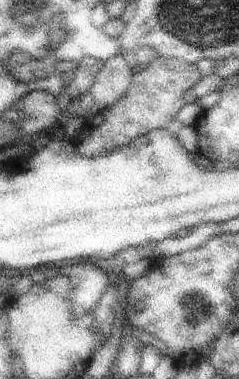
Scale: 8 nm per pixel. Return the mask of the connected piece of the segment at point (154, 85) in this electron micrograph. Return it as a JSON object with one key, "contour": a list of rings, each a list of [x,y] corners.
{"contour":[[[152,54],[150,64],[144,70],[136,70],[130,82],[128,92],[122,100],[118,100],[112,108],[94,112],[88,120],[84,120],[78,136],[76,136],[76,150],[84,158],[96,158],[104,150],[124,148],[130,146],[134,140],[146,136],[150,130],[160,130],[168,126],[170,120],[176,118],[180,108],[184,106],[184,92],[188,88],[194,88],[196,82],[200,82],[200,74],[196,64],[188,64],[178,58],[164,58]]]}

